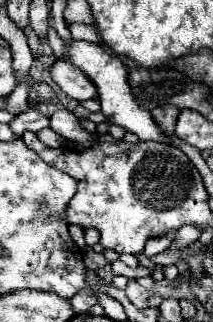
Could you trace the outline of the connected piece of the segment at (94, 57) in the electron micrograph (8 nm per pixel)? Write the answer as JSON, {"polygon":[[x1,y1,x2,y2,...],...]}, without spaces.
{"polygon":[[75,38,71,42,65,42,65,46,67,46,67,52,65,52,63,60,81,68,93,80,93,84,99,88,101,112,103,112,107,124,117,124,117,126,125,128,127,132,137,134,139,140,155,140,155,142,163,142,163,144,177,144,179,142,179,138,175,134,163,132,163,128,159,128,159,124,155,122,151,110,141,108,139,102,133,98,133,90,129,88,129,68,119,56,105,52,101,44,75,40]]}

